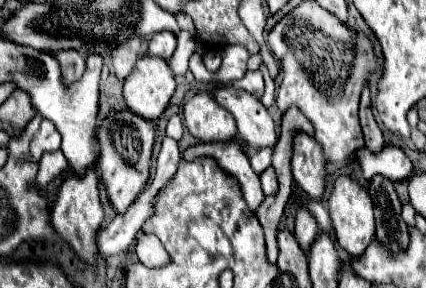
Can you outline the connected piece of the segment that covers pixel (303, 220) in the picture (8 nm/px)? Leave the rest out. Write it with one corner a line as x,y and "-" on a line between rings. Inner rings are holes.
300,209
296,215
296,229
294,229
294,237
300,243
300,247
304,249
304,253
310,251
310,245
314,243
318,235
318,225
316,219
308,213
308,209

